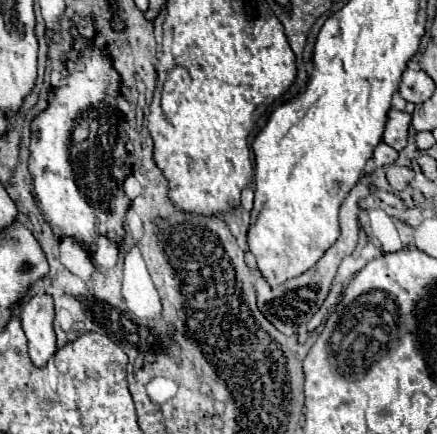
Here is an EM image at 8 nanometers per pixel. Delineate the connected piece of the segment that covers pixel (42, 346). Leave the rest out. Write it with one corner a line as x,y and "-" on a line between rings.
36,294
30,302
24,304
22,314
22,330
28,338
28,352
36,366
44,366
48,358
56,352
56,336
54,336
54,300
46,294

